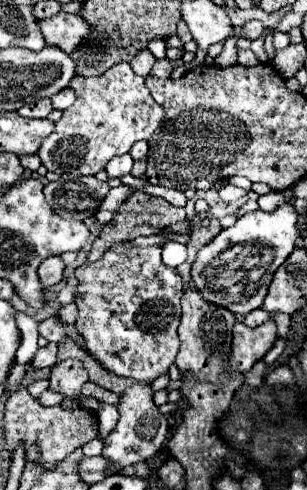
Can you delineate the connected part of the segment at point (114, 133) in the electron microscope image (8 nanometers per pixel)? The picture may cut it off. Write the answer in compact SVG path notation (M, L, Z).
M120 63L120 65L112 65L112 69L108 69L106 73L98 75L98 77L82 77L82 75L76 75L72 81L70 81L70 87L76 91L76 101L72 107L68 107L64 113L62 113L62 119L56 121L56 127L54 131L42 141L40 149L38 149L38 155L42 159L42 165L48 169L48 171L54 171L58 175L64 175L64 173L70 173L74 177L80 177L80 175L96 175L100 171L104 171L104 165L116 157L116 155L124 155L130 151L130 147L144 139L144 141L150 141L154 131L164 123L164 107L158 105L146 83L144 83L144 77L136 75L130 67L130 63Z

